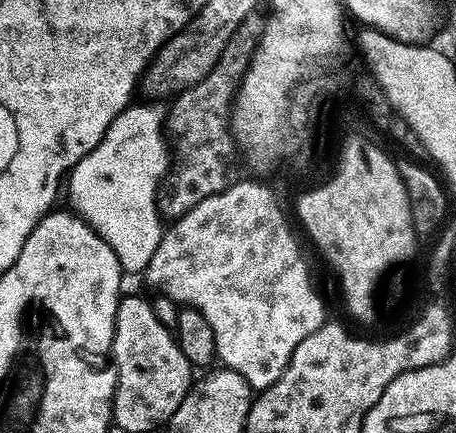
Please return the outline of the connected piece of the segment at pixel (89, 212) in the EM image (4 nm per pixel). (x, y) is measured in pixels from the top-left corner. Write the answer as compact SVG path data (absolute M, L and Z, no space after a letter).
M139 101L133 102L125 109L125 111L118 113L118 117L114 117L114 121L110 121L110 125L106 129L102 141L98 141L98 145L94 145L94 149L90 149L90 153L86 153L86 157L82 157L82 161L78 161L78 165L72 167L70 174L66 179L68 199L72 202L72 204L70 204L71 210L79 215L81 219L85 219L86 222L91 225L98 234L100 234L102 241L106 241L106 245L110 245L110 249L114 249L114 257L118 257L121 272L128 274L129 271L132 275L138 274L139 271L140 274L147 272L150 257L154 257L154 249L158 249L158 245L162 241L162 237L166 230L165 224L160 224L160 221L162 221L162 214L158 202L158 196L162 190L162 184L165 182L166 176L170 171L170 139L166 134L166 111L159 102L144 102L148 103L139 103Z

